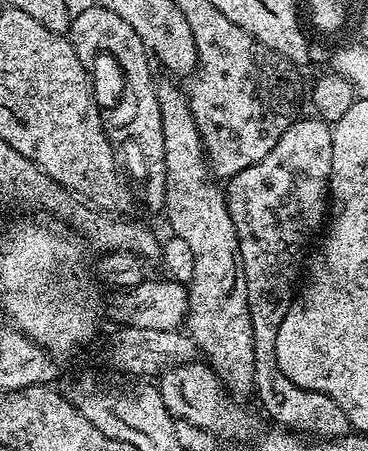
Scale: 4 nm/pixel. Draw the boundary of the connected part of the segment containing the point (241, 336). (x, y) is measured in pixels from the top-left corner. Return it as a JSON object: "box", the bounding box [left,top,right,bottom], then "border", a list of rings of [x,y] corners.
{"box":[157,77,257,397],"border":[[[165,77],[157,83],[159,97],[159,113],[163,117],[163,153],[165,154],[165,205],[163,216],[169,222],[169,231],[183,237],[195,256],[195,269],[191,273],[191,281],[187,285],[189,292],[189,314],[187,316],[187,334],[197,343],[197,350],[204,362],[221,378],[226,391],[241,397],[244,391],[252,392],[257,377],[257,358],[253,348],[253,330],[251,329],[251,313],[247,305],[247,281],[241,264],[239,253],[239,237],[235,233],[235,221],[231,221],[229,206],[225,200],[225,192],[218,180],[209,170],[209,162],[205,160],[205,146],[199,137],[199,129],[195,125],[195,117],[191,117],[191,105],[184,90],[181,91]]]}

